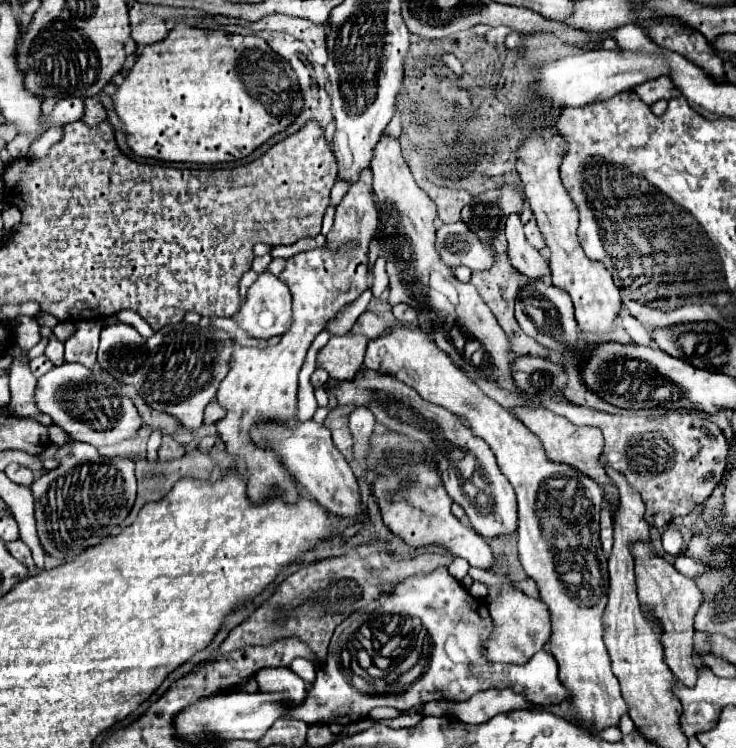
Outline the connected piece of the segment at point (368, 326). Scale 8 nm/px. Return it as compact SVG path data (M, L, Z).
M364 312L350 332L352 334L364 334L368 338L378 338L378 334L386 334L386 330L390 330L390 326L398 326L396 318L390 312L388 314Z

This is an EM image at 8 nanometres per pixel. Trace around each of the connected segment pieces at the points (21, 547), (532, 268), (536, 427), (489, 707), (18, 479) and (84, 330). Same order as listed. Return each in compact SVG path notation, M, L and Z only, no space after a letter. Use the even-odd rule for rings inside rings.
M20 538L14 540L14 542L6 542L6 548L10 550L10 554L12 554L16 560L20 560L22 564L26 564L28 568L34 568L32 552L30 552L30 548L28 548Z
M518 214L508 216L506 220L506 238L508 238L508 258L512 268L516 268L520 274L536 280L550 274L548 258L530 246L530 242L524 236L524 228Z
M542 406L516 408L514 416L532 434L536 434L540 438L540 442L544 444L544 450L546 450L546 454L552 462L560 462L560 464L568 464L572 468L578 468L582 474L586 474L596 484L600 484L604 488L604 500L610 506L610 498L614 498L614 494L606 494L606 470L602 470L602 462L598 462L598 458L602 456L602 448L604 448L604 438L602 438L602 432L598 428L594 428L594 426L576 426L570 420L552 414L550 410L544 410Z
M486 690L474 694L474 698L466 702L428 702L424 706L424 716L456 716L466 724L484 724L496 714L506 714L510 710L534 710L534 704L526 702L522 694L514 694L514 690Z
M8 464L4 474L14 482L14 484L20 484L20 486L30 486L34 482L34 472L28 468L28 466L22 466L22 464Z
M78 320L74 324L74 334L64 342L66 346L66 362L80 362L88 368L96 364L98 336L102 330L102 320Z

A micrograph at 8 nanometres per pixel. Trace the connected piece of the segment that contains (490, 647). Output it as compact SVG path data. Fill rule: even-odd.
M470 567L468 576L488 586L486 602L488 602L490 618L494 622L494 634L490 634L490 638L486 640L486 646L484 646L486 658L490 658L492 662L504 662L504 664L526 664L550 640L548 608L540 600L530 598L520 590L512 588L512 580L506 574Z

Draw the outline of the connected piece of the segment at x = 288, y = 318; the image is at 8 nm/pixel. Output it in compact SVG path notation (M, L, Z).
M262 272L258 280L250 286L246 302L240 304L240 310L236 314L236 324L240 324L246 332L250 332L258 340L268 340L272 336L282 336L292 322L292 298L284 282L280 282L276 276Z

